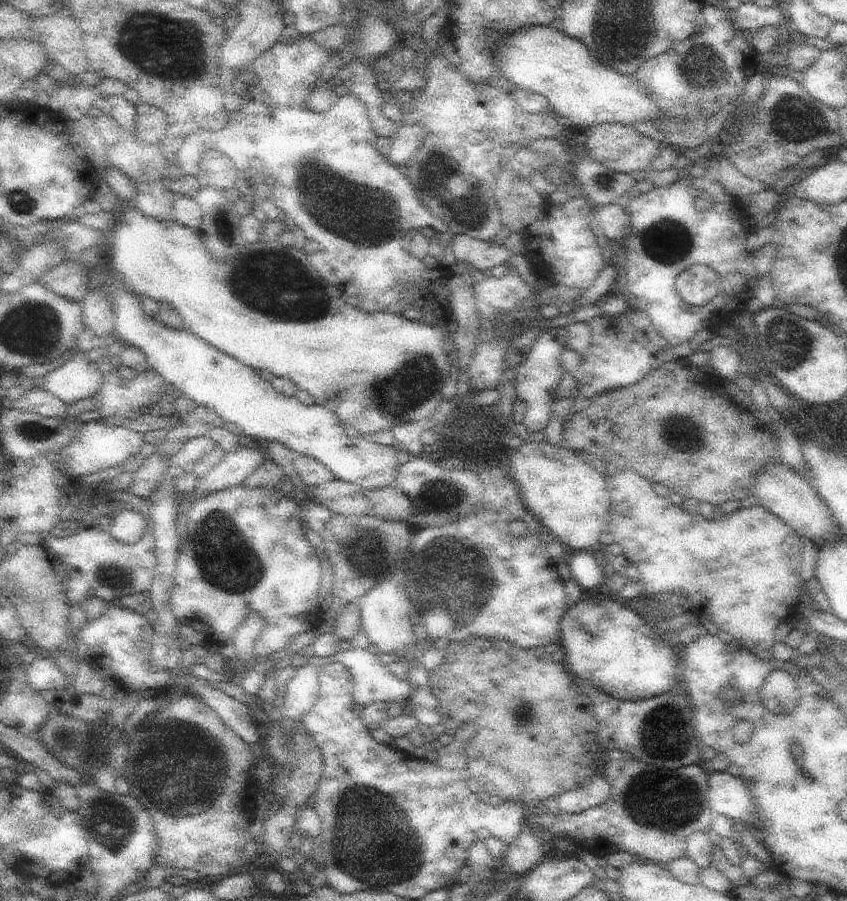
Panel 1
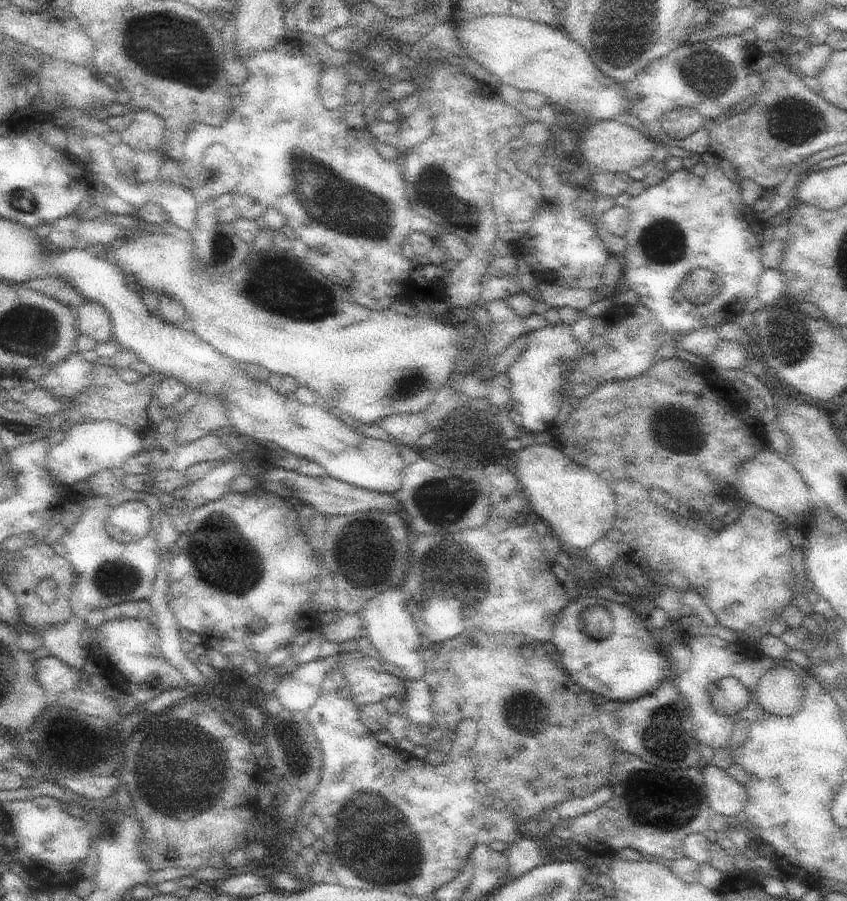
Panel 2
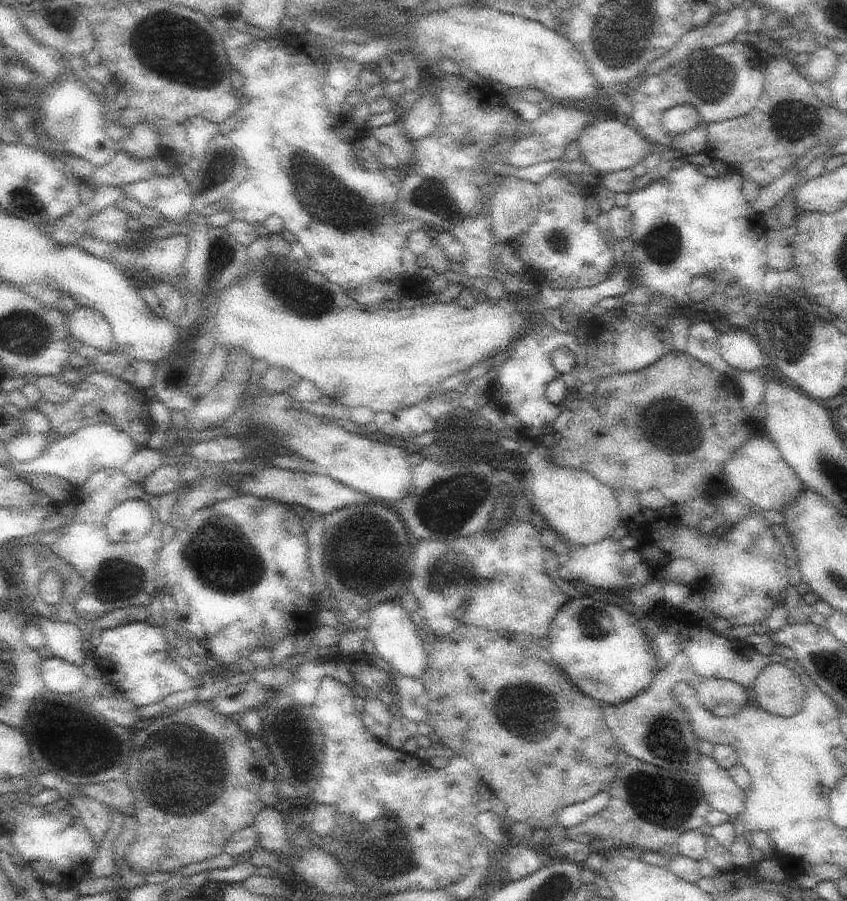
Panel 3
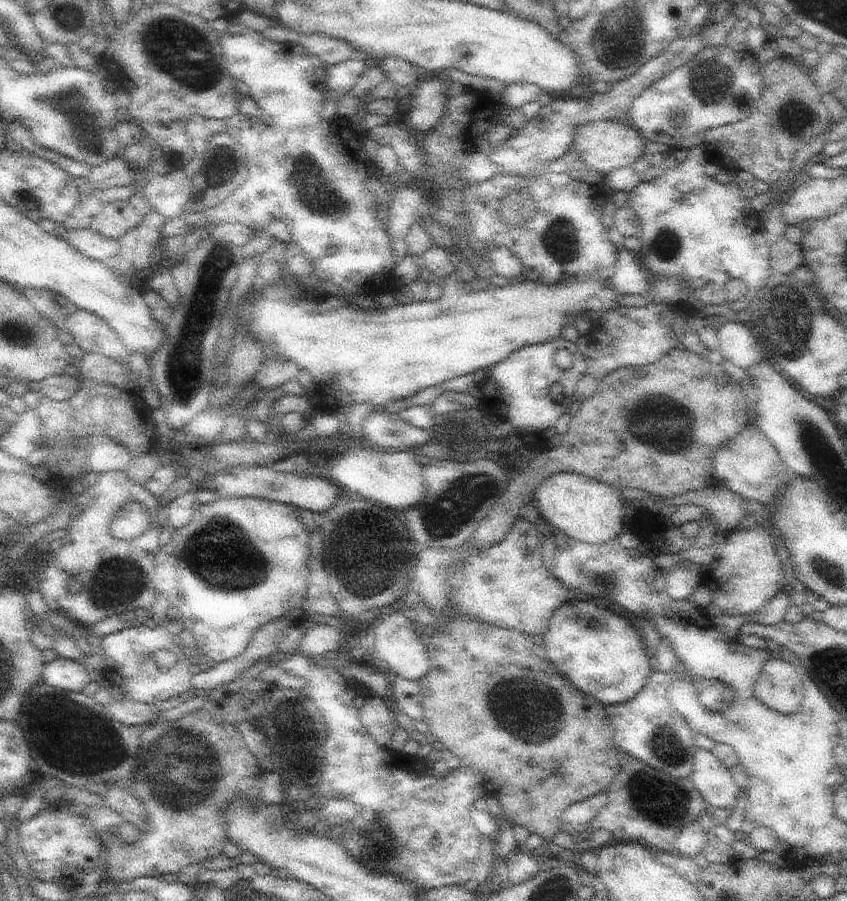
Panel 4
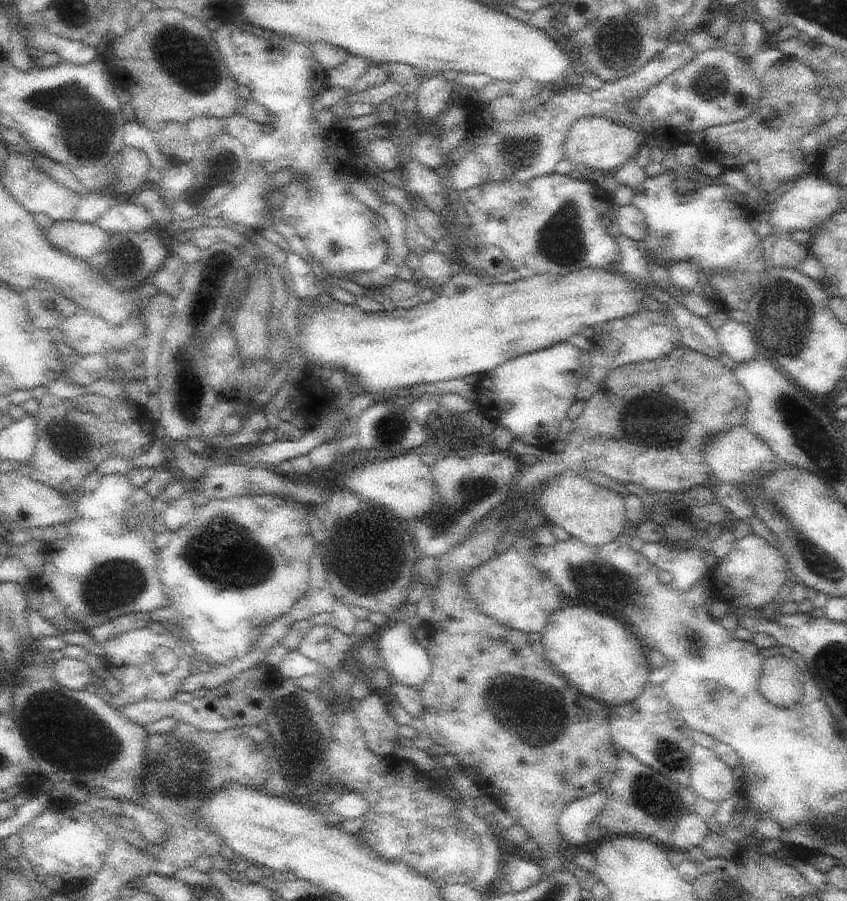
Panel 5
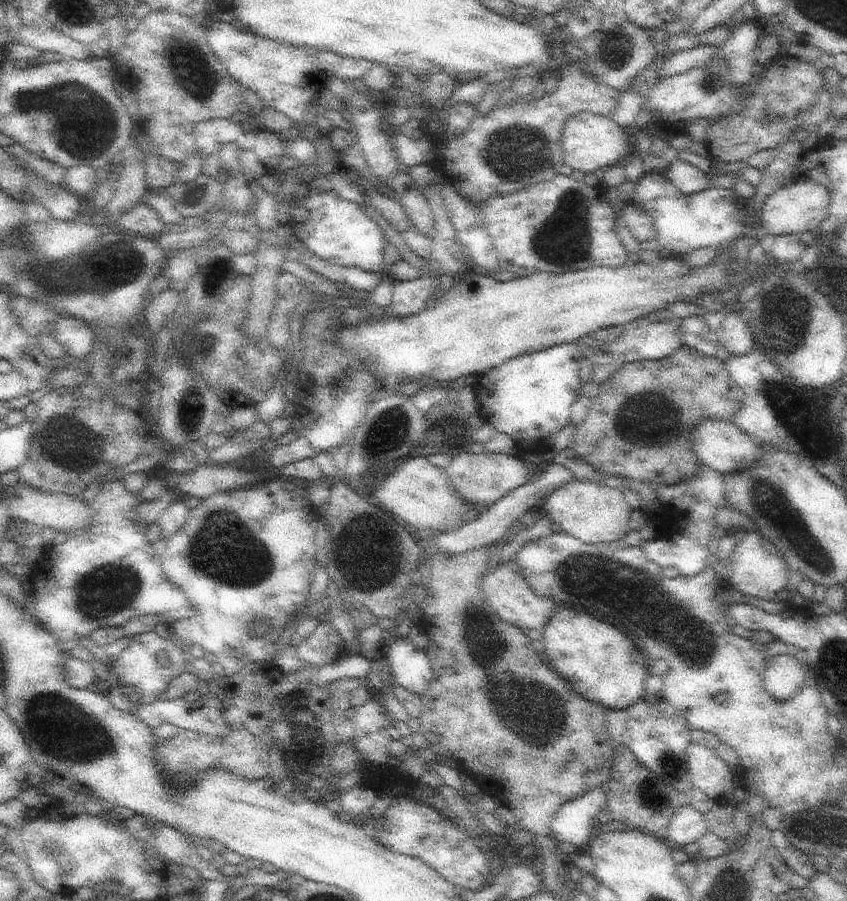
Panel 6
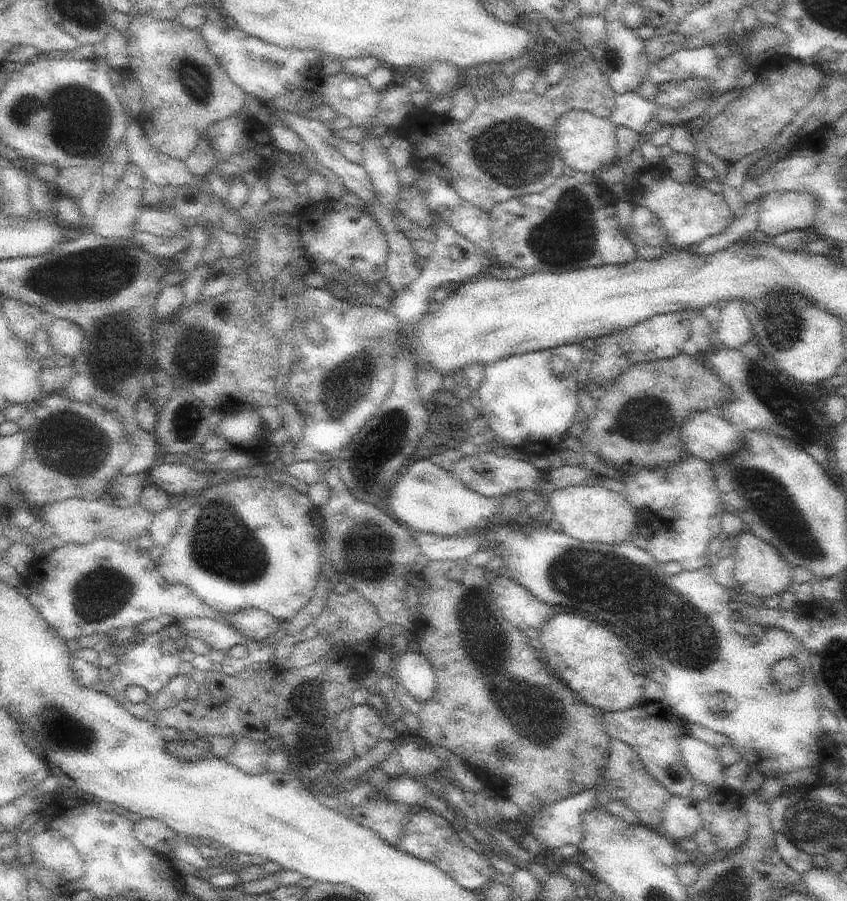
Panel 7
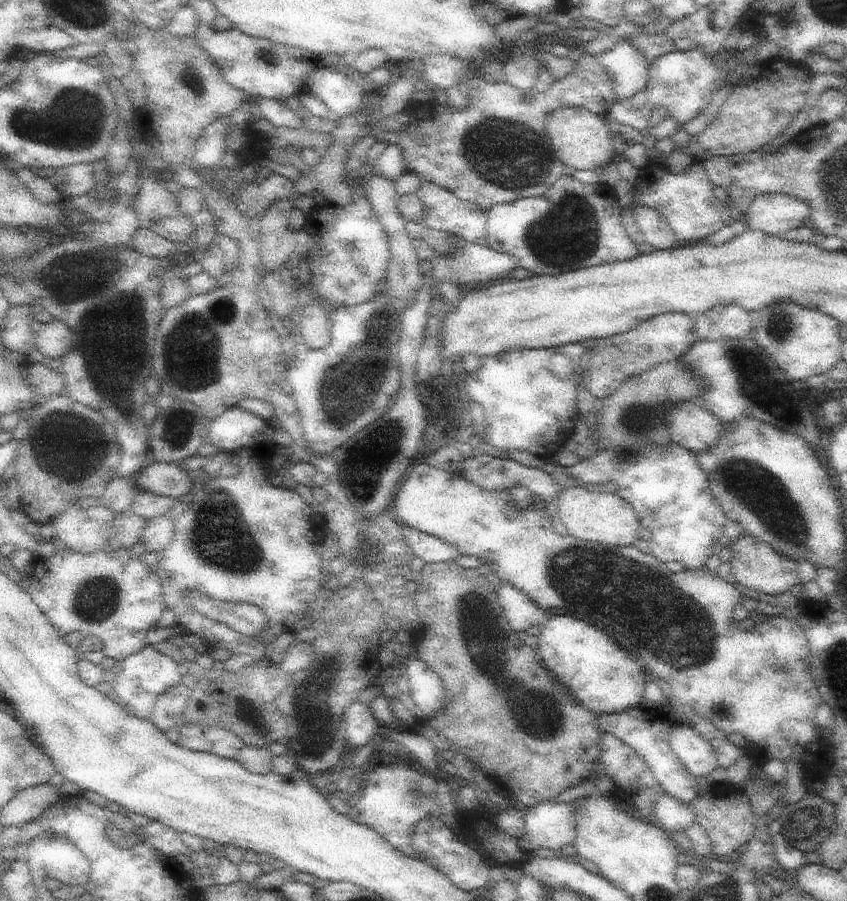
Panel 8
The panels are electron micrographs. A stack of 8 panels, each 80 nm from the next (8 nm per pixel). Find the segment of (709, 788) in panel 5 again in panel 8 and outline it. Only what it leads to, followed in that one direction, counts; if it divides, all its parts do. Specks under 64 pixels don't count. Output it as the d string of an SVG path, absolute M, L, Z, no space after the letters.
M676 722L669 730L669 743L675 755L692 776L708 776L719 766L710 741L696 732L687 722Z

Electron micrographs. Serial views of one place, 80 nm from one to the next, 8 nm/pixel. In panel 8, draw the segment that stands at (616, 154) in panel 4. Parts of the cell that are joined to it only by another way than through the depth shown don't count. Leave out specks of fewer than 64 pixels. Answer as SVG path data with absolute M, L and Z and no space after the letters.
M582 106L557 108L557 111L547 116L545 129L555 154L566 166L572 166L576 170L599 171L612 159L616 159L608 122Z

